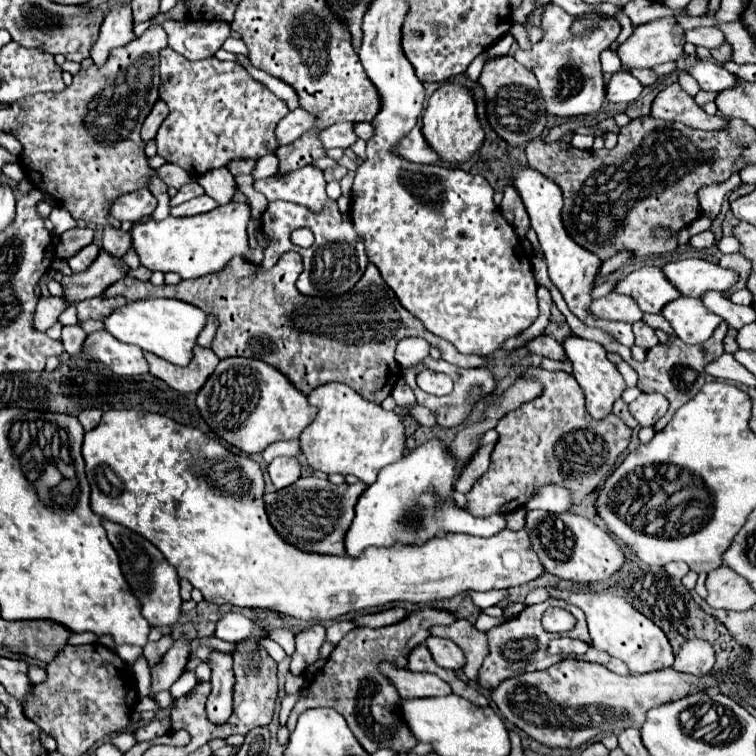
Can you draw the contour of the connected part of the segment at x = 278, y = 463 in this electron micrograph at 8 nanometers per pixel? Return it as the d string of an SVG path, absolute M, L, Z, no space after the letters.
M276 457L268 465L268 475L276 489L284 489L300 477L300 461L296 457Z

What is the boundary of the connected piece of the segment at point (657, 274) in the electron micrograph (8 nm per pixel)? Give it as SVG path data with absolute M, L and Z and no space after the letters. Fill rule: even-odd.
M650 265L628 273L616 283L614 291L620 295L630 295L644 313L660 313L664 303L680 295L680 291L676 291L676 287L672 287L672 283L664 277L664 273Z

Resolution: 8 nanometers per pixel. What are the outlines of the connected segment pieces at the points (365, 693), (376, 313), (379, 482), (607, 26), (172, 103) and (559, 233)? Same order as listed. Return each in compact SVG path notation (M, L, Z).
M418 609L418 611L410 611L402 621L388 625L388 627L380 627L380 629L352 629L330 653L326 665L314 675L314 681L308 687L308 693L302 695L302 699L294 705L290 717L288 717L288 729L292 731L292 727L296 727L296 719L302 711L310 709L310 707L332 707L336 709L348 723L350 731L354 733L354 737L360 741L360 745L368 751L374 753L376 749L388 747L396 753L404 753L410 747L416 745L416 739L412 739L412 735L408 735L408 727L404 727L404 723L400 723L400 717L394 713L394 705L398 705L400 695L396 691L396 687L392 687L388 683L388 679L384 679L376 667L380 661L394 661L398 667L406 665L406 655L420 645L422 641L426 641L426 637L430 635L428 629L432 625L450 625L454 623L458 617L452 611L446 609Z
M290 251L280 259L272 269L260 269L254 263L232 259L220 273L182 279L178 285L164 283L160 287L126 275L112 283L100 297L174 297L188 301L204 313L218 317L220 327L212 341L212 351L220 359L260 359L284 373L304 395L322 383L342 381L364 399L382 403L398 377L398 365L394 361L396 343L404 337L424 337L430 341L432 333L400 305L372 263L368 263L364 277L350 293L318 299L304 297L296 289L295 283L303 270L301 256Z
M430 439L410 451L400 461L384 467L378 473L376 483L368 485L356 503L356 517L346 533L346 553L350 557L358 557L366 547L426 543L440 533L468 533L476 537L492 537L500 529L504 529L506 521L502 513L480 519L456 505L450 495L454 473L456 459L450 455L448 445L442 439Z
M554 3L544 5L540 21L544 37L538 43L532 43L528 51L518 49L514 53L514 59L536 75L548 115L560 115L560 111L598 111L602 107L600 53L608 49L620 33L620 23L612 19L582 37L572 37L570 21L572 17L562 7L556 7Z
M170 47L160 51L160 99L168 103L170 115L162 121L156 133L158 155L192 175L224 167L232 159L260 159L262 155L274 153L280 147L274 135L276 125L290 111L282 99L270 93L262 83L254 81L236 61L218 61L216 57L188 61Z
M510 167L508 169L508 181L510 185L518 191L528 215L530 215L530 223L532 223L532 229L536 231L538 239L540 239L540 247L544 251L544 257L546 257L546 263L548 263L548 275L552 279L552 283L560 289L564 301L568 303L568 309L588 327L596 327L596 329L602 329L606 331L608 335L612 335L618 343L622 345L628 345L632 347L634 345L634 335L632 335L632 325L624 323L624 321L606 321L606 319L598 319L592 315L590 311L590 289L594 287L594 277L596 277L596 271L600 269L600 259L580 247L570 235L568 231L564 229L564 223L562 223L562 191L560 187L548 179L546 175L542 175L540 171L532 169L532 167Z

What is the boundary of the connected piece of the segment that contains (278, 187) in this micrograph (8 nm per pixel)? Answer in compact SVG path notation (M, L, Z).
M314 165L290 171L286 175L274 175L266 179L256 179L254 189L260 191L268 201L292 201L320 213L328 201L326 181L322 171Z

